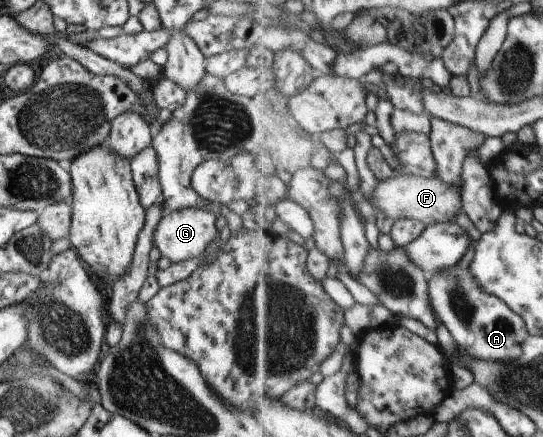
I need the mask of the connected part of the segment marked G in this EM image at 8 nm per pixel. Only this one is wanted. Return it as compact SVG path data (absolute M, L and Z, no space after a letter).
M182 208L176 212L170 212L164 215L164 218L158 222L156 232L154 232L154 246L160 250L160 254L164 258L169 258L170 262L184 262L190 258L200 256L208 244L212 244L212 240L216 238L216 222L217 215L211 210L204 208Z

